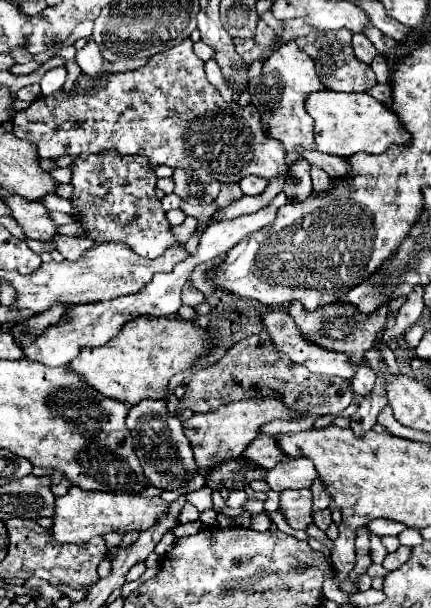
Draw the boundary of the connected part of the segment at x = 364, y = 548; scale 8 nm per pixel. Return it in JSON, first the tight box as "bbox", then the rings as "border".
{"bbox":[348,526,372,582],"border":[[[362,526],[358,528],[356,534],[356,566],[352,568],[352,572],[348,574],[350,582],[356,582],[356,578],[360,574],[364,574],[368,570],[368,566],[372,564],[370,560],[370,530],[366,532]]]}

